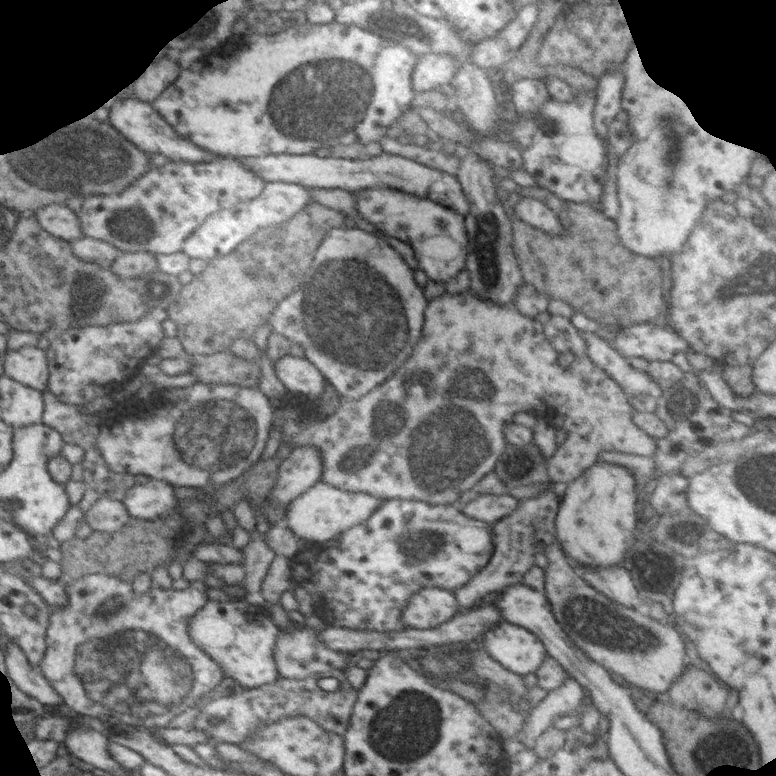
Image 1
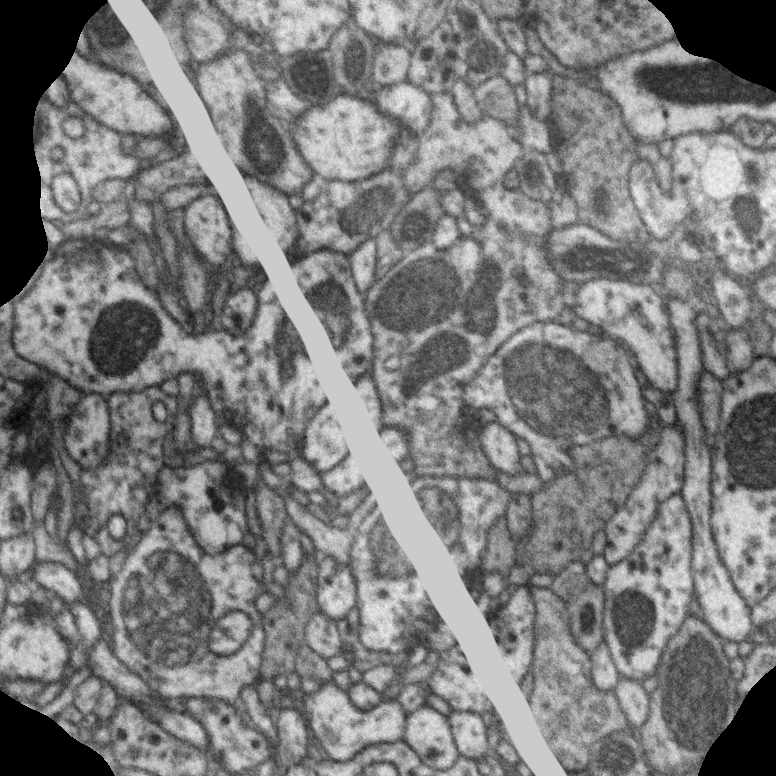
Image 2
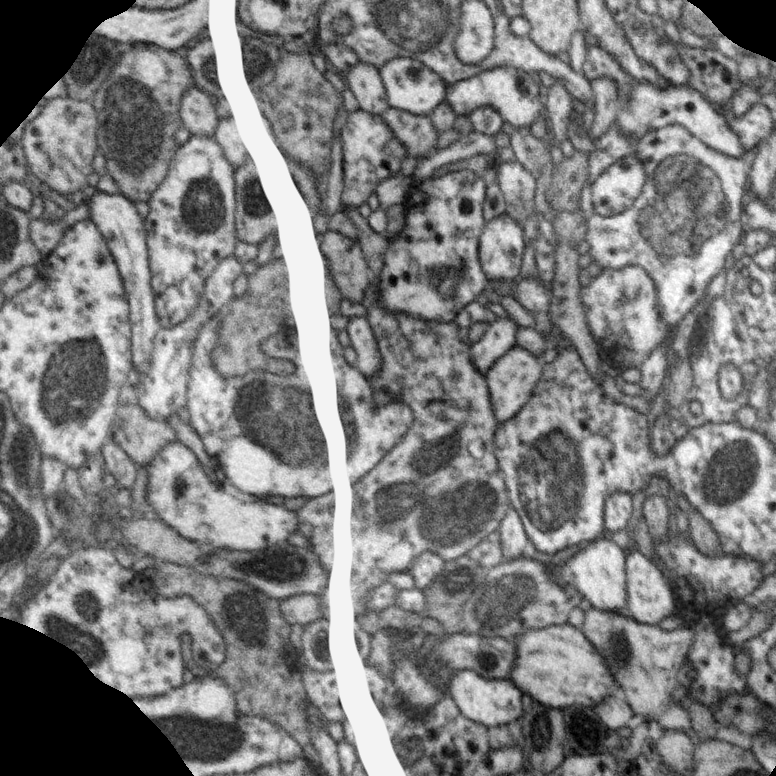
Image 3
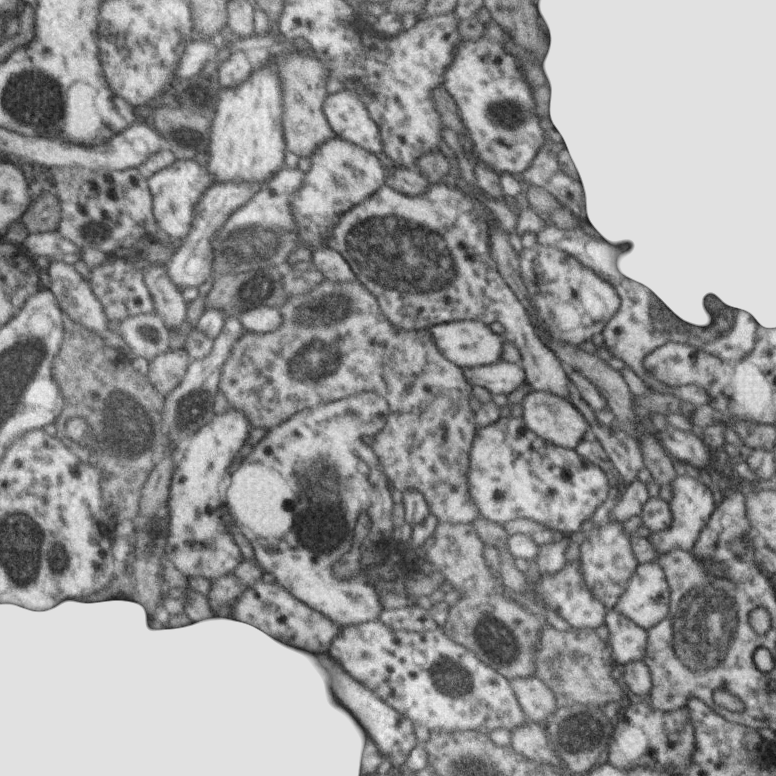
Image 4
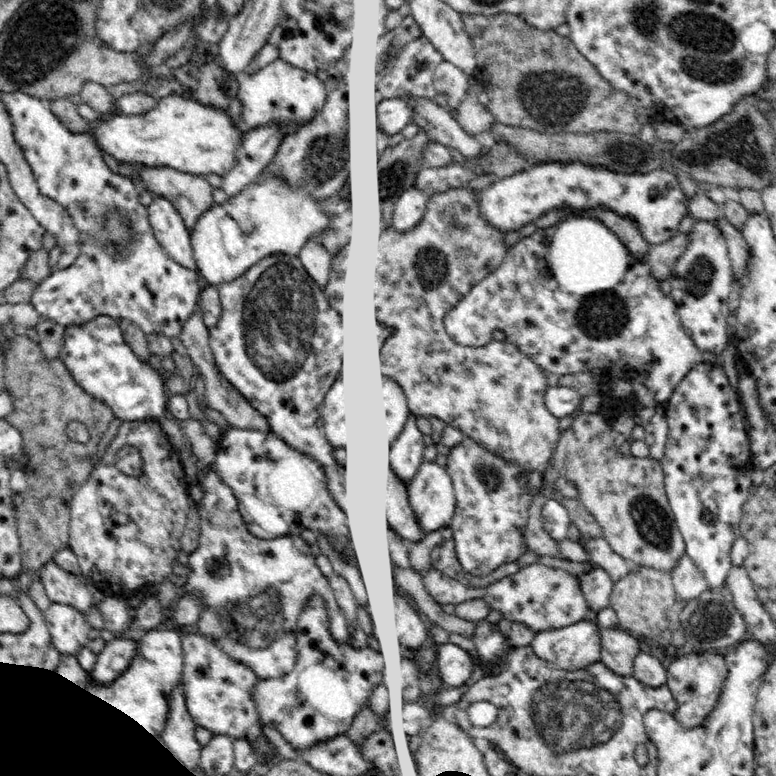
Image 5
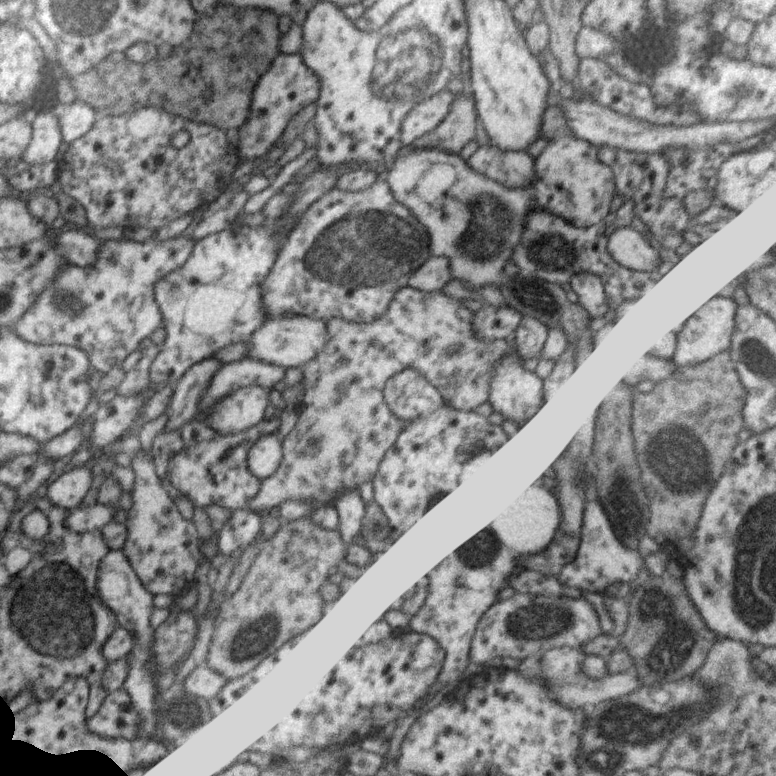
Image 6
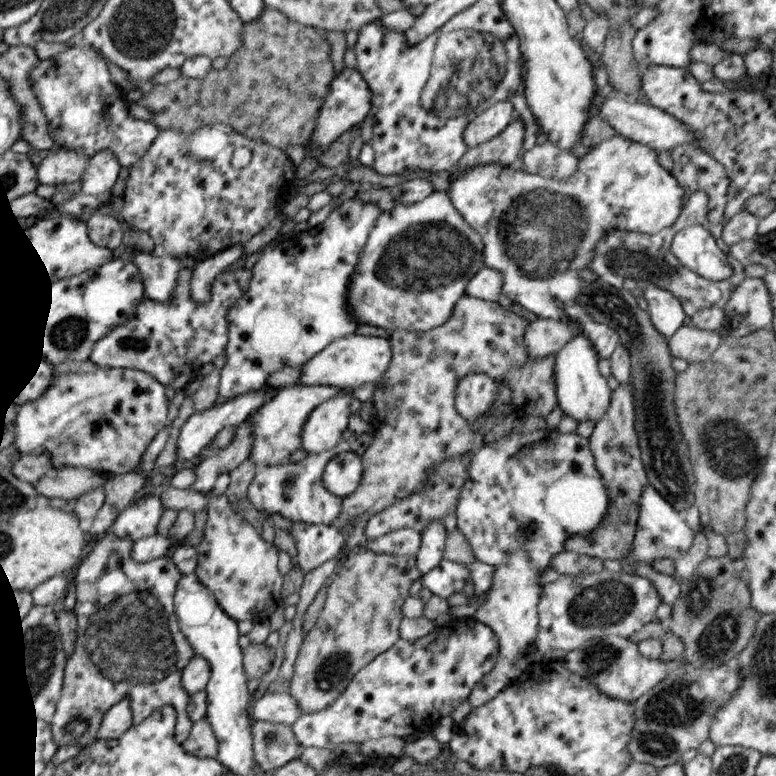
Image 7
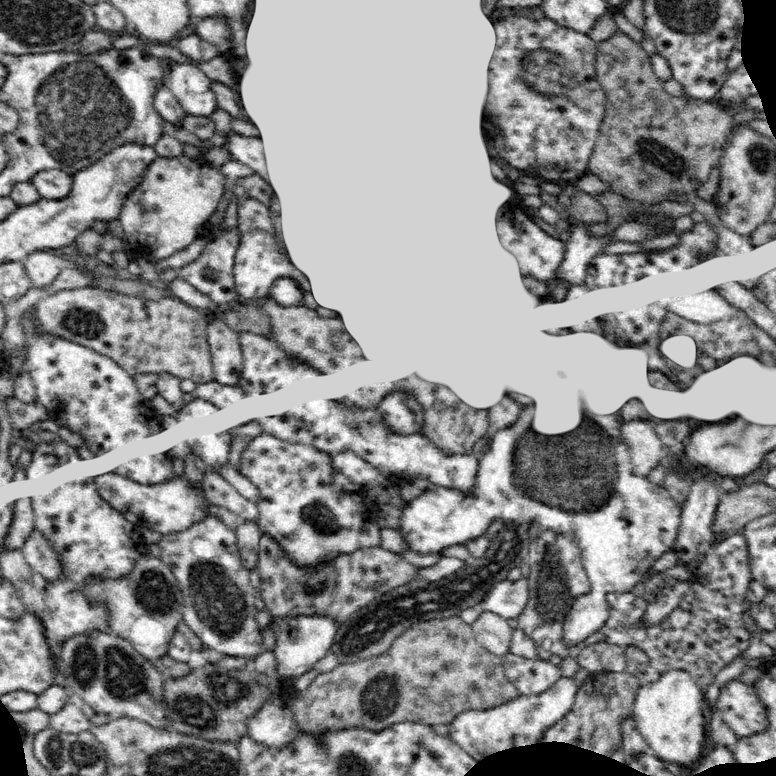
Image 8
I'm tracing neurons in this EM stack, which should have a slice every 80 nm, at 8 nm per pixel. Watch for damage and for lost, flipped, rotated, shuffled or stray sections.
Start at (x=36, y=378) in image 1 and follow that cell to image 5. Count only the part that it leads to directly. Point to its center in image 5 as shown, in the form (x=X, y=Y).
(x=618, y=651)

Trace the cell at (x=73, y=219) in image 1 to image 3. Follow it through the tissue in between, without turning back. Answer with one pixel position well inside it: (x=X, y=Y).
(x=197, y=117)

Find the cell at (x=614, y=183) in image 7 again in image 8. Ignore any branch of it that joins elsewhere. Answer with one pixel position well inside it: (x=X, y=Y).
(x=565, y=467)

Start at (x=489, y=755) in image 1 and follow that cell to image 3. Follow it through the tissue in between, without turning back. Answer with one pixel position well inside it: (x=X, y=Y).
(x=568, y=448)

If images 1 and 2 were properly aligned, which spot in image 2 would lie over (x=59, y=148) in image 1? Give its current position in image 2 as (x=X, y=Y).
(x=701, y=698)

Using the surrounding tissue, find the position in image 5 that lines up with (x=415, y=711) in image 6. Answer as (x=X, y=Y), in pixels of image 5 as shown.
(x=747, y=412)

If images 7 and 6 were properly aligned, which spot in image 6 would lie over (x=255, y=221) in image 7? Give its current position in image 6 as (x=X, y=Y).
(x=193, y=202)

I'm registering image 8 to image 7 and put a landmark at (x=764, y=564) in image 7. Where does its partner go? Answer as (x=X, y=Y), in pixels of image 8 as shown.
(x=285, y=744)

